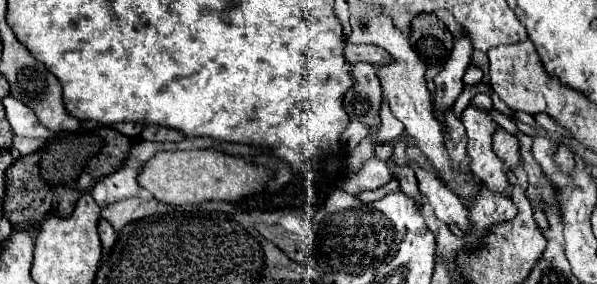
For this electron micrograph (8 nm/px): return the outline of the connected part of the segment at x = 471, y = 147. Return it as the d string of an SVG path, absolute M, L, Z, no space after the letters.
M468 106L462 112L462 124L468 134L468 156L472 160L472 172L494 192L506 188L506 174L502 170L502 160L492 150L492 134L496 132L496 122L492 116L476 106Z

